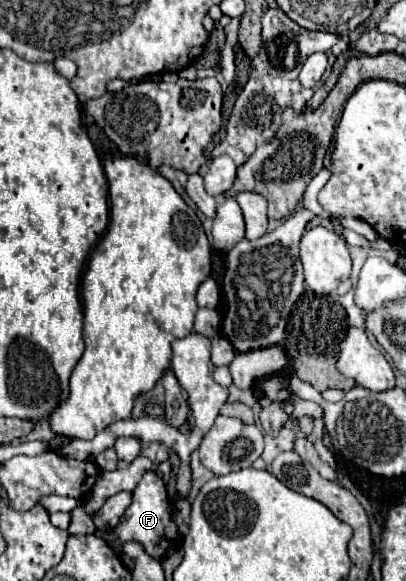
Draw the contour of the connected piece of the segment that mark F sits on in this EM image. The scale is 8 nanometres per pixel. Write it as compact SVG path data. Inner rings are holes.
M147 471L143 475L143 479L139 481L139 485L133 491L133 503L127 507L127 511L123 513L121 521L117 523L117 527L113 531L121 543L135 541L147 551L147 555L151 555L155 559L165 557L171 543L177 539L177 527L171 517L171 504L166 485L155 471Z

